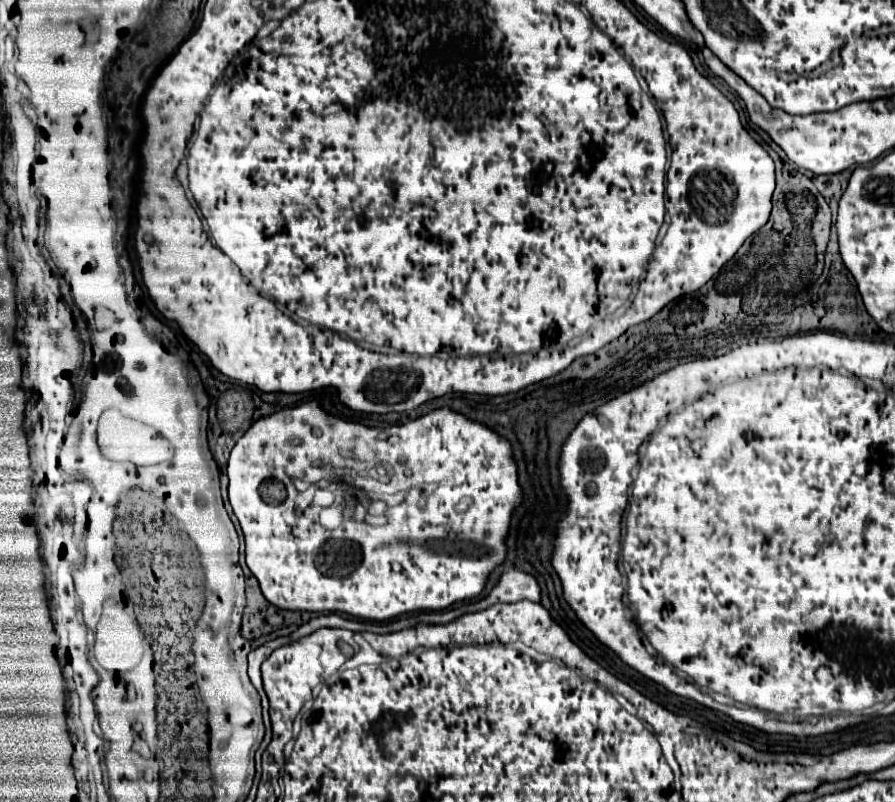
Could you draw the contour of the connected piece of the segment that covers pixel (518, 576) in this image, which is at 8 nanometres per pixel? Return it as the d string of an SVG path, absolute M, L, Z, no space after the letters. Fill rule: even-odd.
M506 570L498 578L496 586L488 592L488 596L498 598L498 602L520 602L520 600L540 602L540 588L530 574Z

